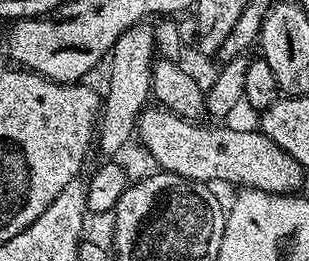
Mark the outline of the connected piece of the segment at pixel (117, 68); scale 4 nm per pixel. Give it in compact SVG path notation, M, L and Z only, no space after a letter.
M148 22L127 28L118 38L118 42L114 42L110 53L112 65L108 68L108 96L106 92L106 99L98 117L98 144L100 140L101 150L108 155L105 157L115 157L112 155L131 136L133 139L138 117L152 96L152 66L157 56L156 34L153 25Z

